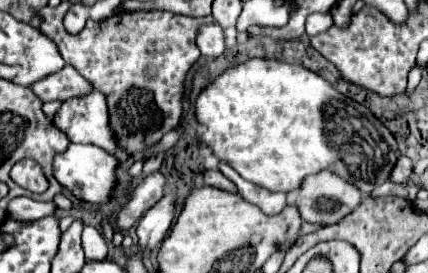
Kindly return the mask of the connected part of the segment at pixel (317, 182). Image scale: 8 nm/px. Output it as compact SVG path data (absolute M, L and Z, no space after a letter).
M329 170L305 178L299 196L303 198L303 202L297 202L301 218L319 226L341 222L347 214L351 214L351 210L355 210L355 206L359 206L363 198L355 186L343 182L343 178Z

